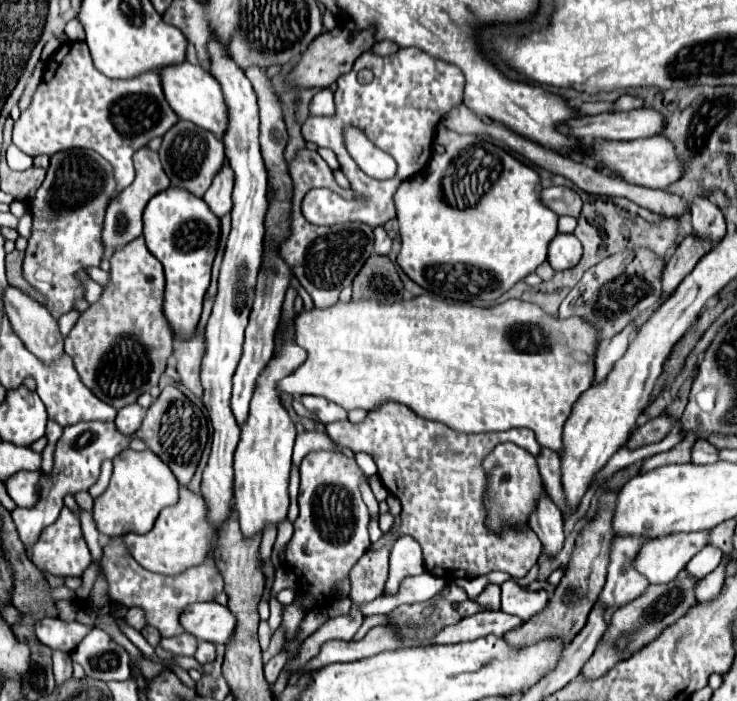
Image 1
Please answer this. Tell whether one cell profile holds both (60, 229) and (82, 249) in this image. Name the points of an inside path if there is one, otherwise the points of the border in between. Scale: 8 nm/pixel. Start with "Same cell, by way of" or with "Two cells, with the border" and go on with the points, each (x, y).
Same cell, by way of (68, 242)

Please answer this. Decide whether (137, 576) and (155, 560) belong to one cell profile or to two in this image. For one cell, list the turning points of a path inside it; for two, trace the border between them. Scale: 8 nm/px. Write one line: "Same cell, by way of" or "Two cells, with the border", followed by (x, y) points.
Two cells, with the border (122, 537), (129, 555), (140, 566), (153, 573), (178, 575), (184, 572), (184, 570), (198, 564), (203, 564), (208, 560)

